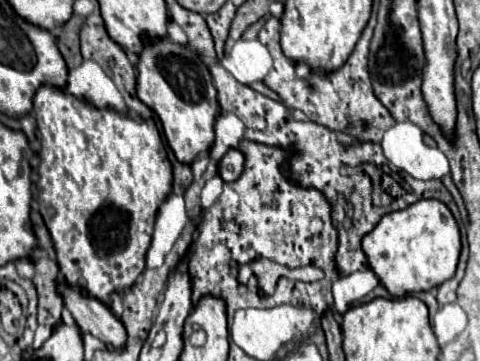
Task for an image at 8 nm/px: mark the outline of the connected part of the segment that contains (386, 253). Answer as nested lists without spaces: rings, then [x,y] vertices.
[[[419,200],[403,210],[389,212],[363,238],[363,252],[369,268],[379,276],[391,296],[431,290],[453,278],[459,250],[461,240],[457,222],[441,200]]]

